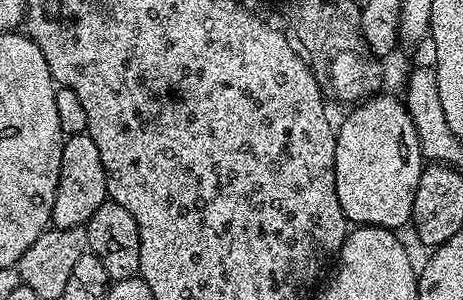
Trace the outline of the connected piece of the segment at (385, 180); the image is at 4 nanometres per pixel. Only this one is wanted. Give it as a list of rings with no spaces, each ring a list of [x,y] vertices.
[[[374,94],[362,99],[336,129],[335,190],[339,194],[339,206],[343,206],[343,214],[350,225],[401,230],[413,219],[415,190],[419,186],[423,157],[419,134],[415,134],[415,122],[411,122],[404,99],[383,95]]]

